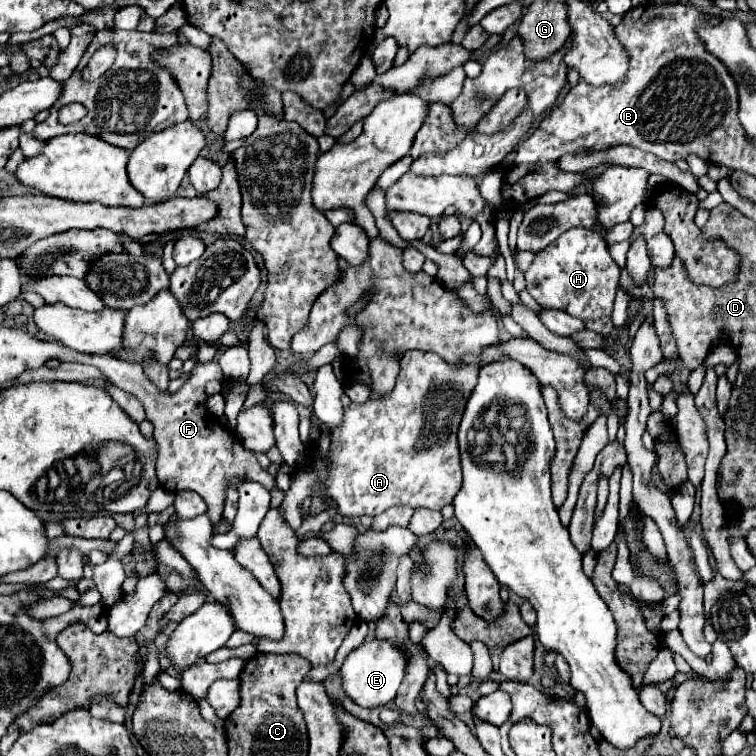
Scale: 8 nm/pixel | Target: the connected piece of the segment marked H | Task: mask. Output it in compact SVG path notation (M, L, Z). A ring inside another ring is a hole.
M573 228L541 250L525 272L527 292L543 308L563 310L575 318L589 320L611 316L613 296L619 286L619 266L607 252L607 242L585 228Z

